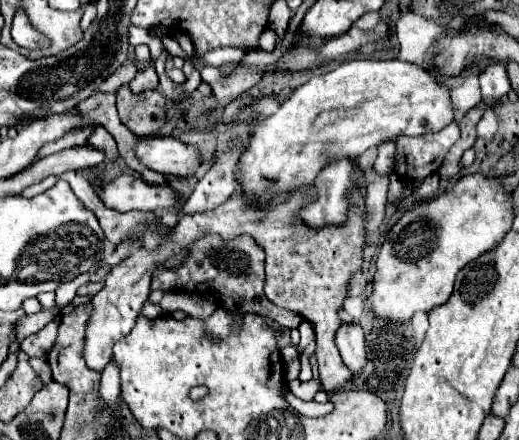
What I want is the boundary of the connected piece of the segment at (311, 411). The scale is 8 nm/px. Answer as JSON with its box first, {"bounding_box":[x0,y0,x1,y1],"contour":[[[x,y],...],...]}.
{"bounding_box":[284,389,334,417],"contour":[[[286,389],[286,391],[284,391],[284,399],[288,401],[288,405],[290,405],[290,407],[294,407],[294,409],[296,409],[300,415],[304,415],[304,417],[322,417],[322,415],[328,415],[328,413],[334,409],[334,405],[332,405],[330,401],[328,401],[328,403],[302,401],[302,399],[294,397],[290,389]]]}

